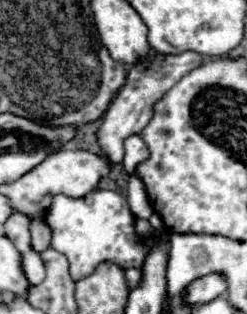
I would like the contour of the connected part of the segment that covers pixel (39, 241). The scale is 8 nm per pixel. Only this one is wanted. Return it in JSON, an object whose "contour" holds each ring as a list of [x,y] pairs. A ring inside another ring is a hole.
{"contour":[[[33,220],[31,238],[33,238],[33,248],[37,252],[45,252],[49,248],[49,244],[51,244],[51,228],[45,224],[45,220]]]}

